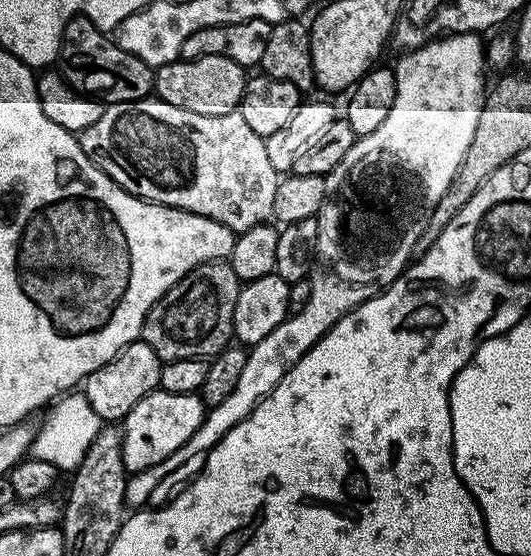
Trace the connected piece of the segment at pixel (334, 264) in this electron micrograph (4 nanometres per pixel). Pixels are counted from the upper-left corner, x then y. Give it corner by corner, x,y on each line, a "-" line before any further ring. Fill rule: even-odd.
450,34
427,42
422,48
409,50
401,53
400,58
394,63
396,71
396,95
394,96
394,108
390,108
386,120
374,132
361,134
356,142
342,156
342,160
325,177
326,200
322,200
322,208
315,220
318,224
318,236
316,237
315,261
312,264
310,279
310,298
306,306
297,314
289,313
266,340
262,340
257,346
248,350
246,368
238,379
234,392
222,400
222,404
211,407
205,413
202,424
166,460
154,464
145,470
137,470
131,475
126,484
125,503
132,508
144,508
149,505
152,493
171,476
175,470
183,468
187,462
194,458
207,455
209,450
217,444
264,399
268,393
286,376
286,372
338,320
342,320
344,314
349,314
355,306
375,298
382,290
388,289
395,278
403,275
412,258
412,249
422,236
430,216
434,212
434,204
442,200
442,192
454,180
454,172
458,172
458,164
462,164
462,156
466,156
466,148
470,148
470,140
474,140
474,128
478,128
478,116
484,107
484,70
486,71
486,46
481,35
474,34

